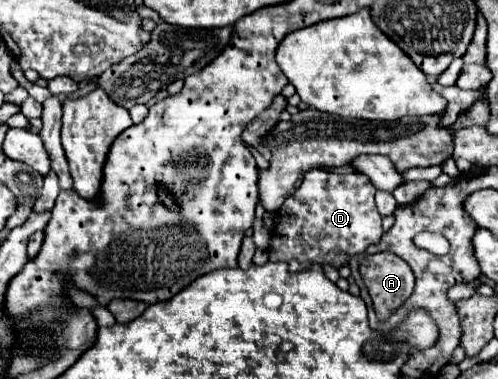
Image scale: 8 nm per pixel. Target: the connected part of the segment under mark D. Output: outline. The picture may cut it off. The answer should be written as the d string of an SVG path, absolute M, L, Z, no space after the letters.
M320 168L310 170L300 188L278 210L280 222L274 228L268 248L270 260L288 262L292 272L310 270L314 264L346 266L352 256L380 242L382 216L374 206L374 194L374 184L360 172L336 174Z

